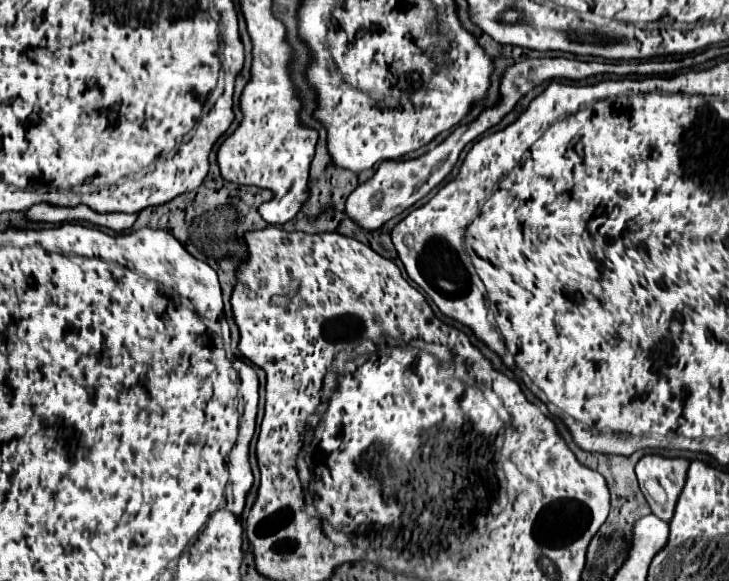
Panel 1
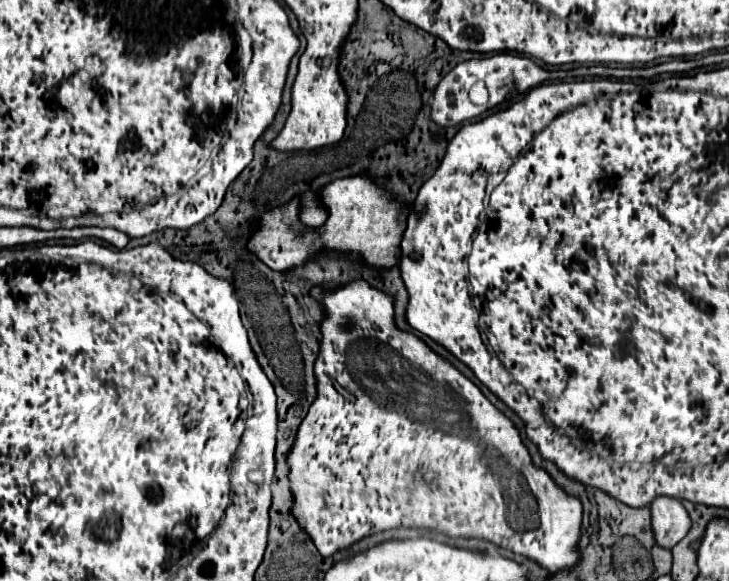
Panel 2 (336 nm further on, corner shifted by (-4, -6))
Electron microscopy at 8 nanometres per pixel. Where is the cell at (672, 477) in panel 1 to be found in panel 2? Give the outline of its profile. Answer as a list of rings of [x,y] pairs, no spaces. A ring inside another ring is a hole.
[[[659,497],[651,503],[651,529],[663,549],[673,549],[689,531],[691,519],[685,507],[671,497]]]

